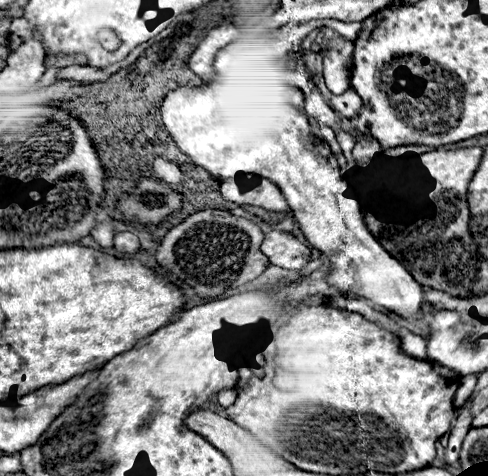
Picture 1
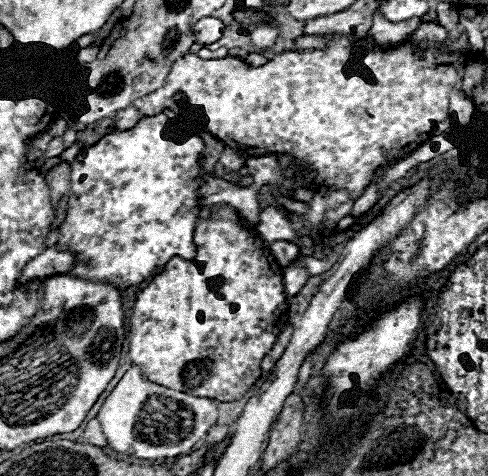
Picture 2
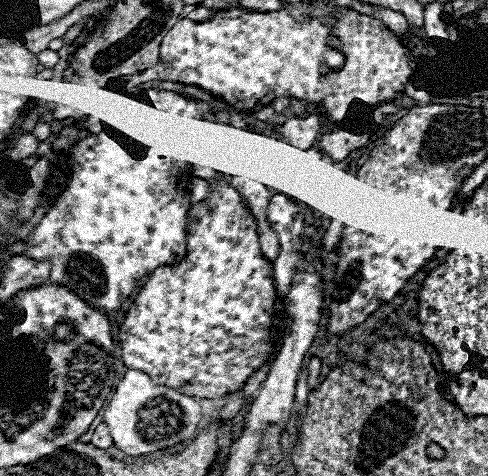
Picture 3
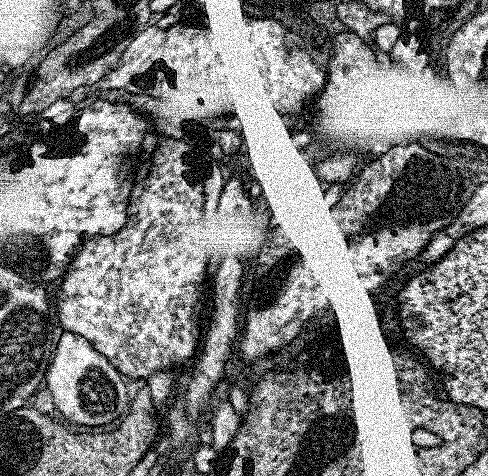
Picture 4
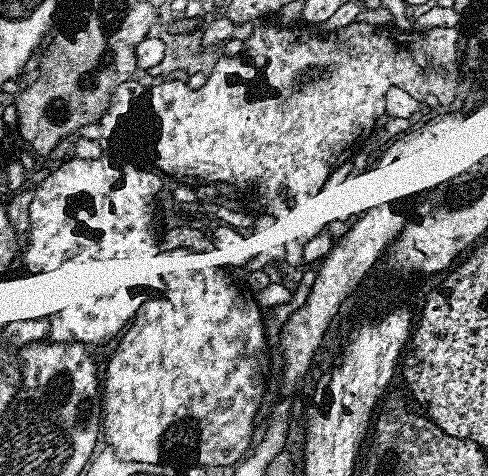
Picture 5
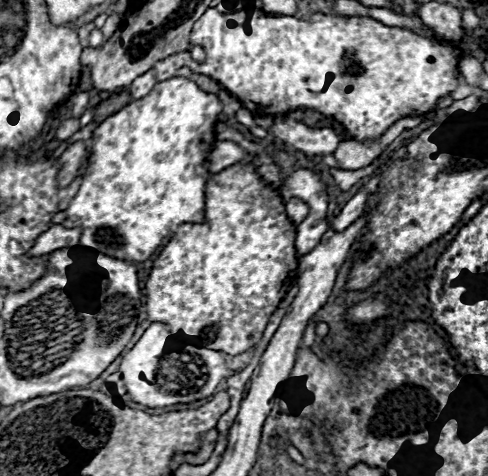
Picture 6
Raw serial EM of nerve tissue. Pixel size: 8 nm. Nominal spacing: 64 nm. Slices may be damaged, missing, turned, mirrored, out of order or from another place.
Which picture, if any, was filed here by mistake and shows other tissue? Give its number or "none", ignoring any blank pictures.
1

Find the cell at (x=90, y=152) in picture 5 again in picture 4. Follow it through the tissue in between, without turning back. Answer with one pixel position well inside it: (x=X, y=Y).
(x=60, y=113)

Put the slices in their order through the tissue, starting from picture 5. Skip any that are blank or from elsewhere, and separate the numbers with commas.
5, 2, 6, 3, 4

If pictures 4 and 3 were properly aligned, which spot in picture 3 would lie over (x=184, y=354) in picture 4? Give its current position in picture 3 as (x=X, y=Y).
(x=263, y=357)

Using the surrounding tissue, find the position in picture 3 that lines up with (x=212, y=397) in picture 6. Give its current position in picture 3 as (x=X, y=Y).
(x=192, y=446)

